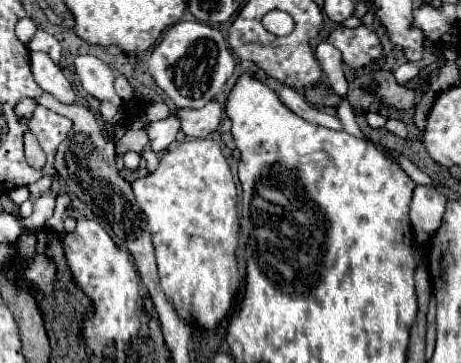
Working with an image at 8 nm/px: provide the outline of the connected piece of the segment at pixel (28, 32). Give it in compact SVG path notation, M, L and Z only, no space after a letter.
M24 17L24 19L18 21L18 25L16 25L16 37L18 37L24 45L30 43L30 39L34 37L34 33L36 33L36 25L34 25L34 21L32 21L30 17Z

